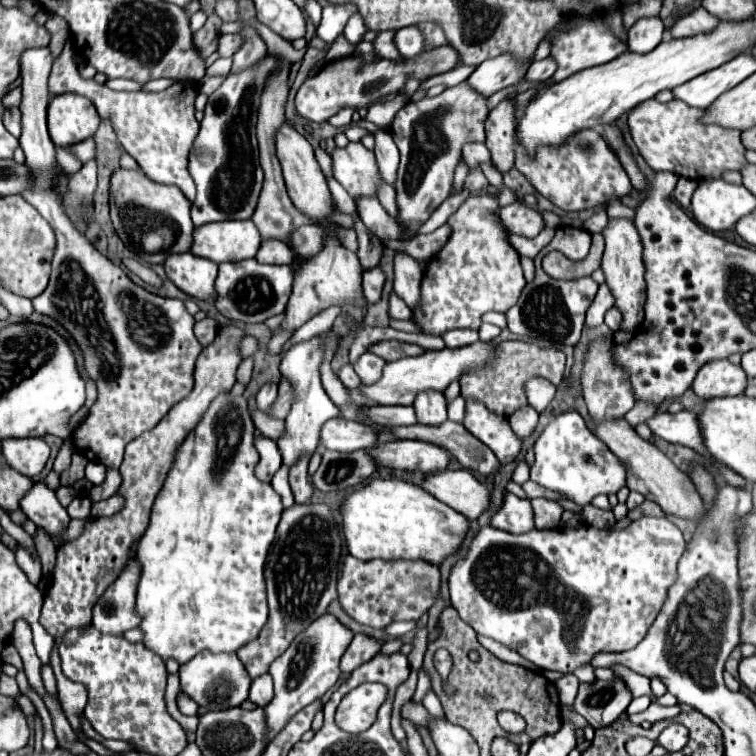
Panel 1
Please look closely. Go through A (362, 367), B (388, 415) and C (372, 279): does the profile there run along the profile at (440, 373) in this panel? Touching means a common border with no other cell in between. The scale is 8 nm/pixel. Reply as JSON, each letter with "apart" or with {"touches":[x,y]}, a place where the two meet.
{"A":{"touches":[378,379]},"B":{"touches":[391,404]},"C":"apart"}

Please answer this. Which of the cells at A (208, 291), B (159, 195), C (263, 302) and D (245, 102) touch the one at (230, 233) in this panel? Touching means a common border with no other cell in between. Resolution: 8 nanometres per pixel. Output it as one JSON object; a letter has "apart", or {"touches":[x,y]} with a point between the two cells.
{"A":{"touches":[204,257]},"B":{"touches":[192,239]},"C":{"touches":[237,261]},"D":{"touches":[222,221]}}

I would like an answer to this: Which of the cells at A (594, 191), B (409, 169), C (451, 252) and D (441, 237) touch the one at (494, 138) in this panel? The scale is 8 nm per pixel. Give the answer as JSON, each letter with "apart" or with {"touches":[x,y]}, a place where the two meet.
{"A":{"touches":[514,155]},"B":{"touches":[484,126]},"C":"apart","D":"apart"}

